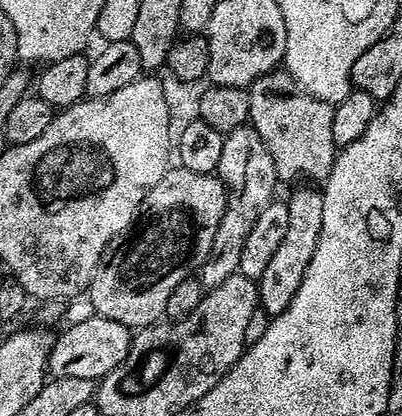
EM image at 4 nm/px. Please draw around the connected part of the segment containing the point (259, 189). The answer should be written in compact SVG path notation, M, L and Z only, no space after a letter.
M242 126L224 133L223 152L220 155L219 164L216 168L216 175L225 186L227 193L225 197L225 213L219 222L219 230L215 230L215 242L211 242L209 259L201 263L199 269L199 279L201 287L208 290L219 286L224 279L238 275L239 257L243 254L243 242L247 242L247 234L251 234L251 226L255 226L255 218L263 214L263 210L268 206L270 200L274 199L273 192L279 187L275 162L271 154L267 154L267 146L263 146L263 138L252 126Z

